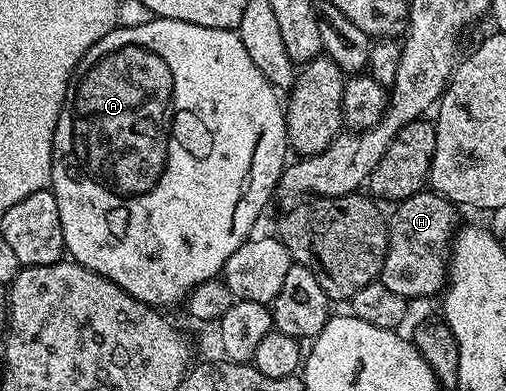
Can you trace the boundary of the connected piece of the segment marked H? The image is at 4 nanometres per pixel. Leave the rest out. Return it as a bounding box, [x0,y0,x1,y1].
[378,188,457,300]

